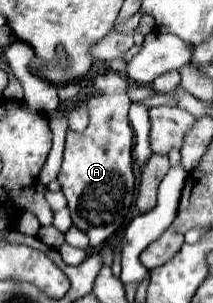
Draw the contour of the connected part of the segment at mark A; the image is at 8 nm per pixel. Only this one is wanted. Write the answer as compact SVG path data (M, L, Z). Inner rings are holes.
M107 70L93 80L93 88L95 90L87 100L91 116L89 126L83 132L67 130L65 156L57 180L69 202L73 226L89 236L91 248L99 248L127 218L133 202L135 176L131 160L133 130L127 120L127 110L131 106L127 96L129 78L121 76L121 72Z

